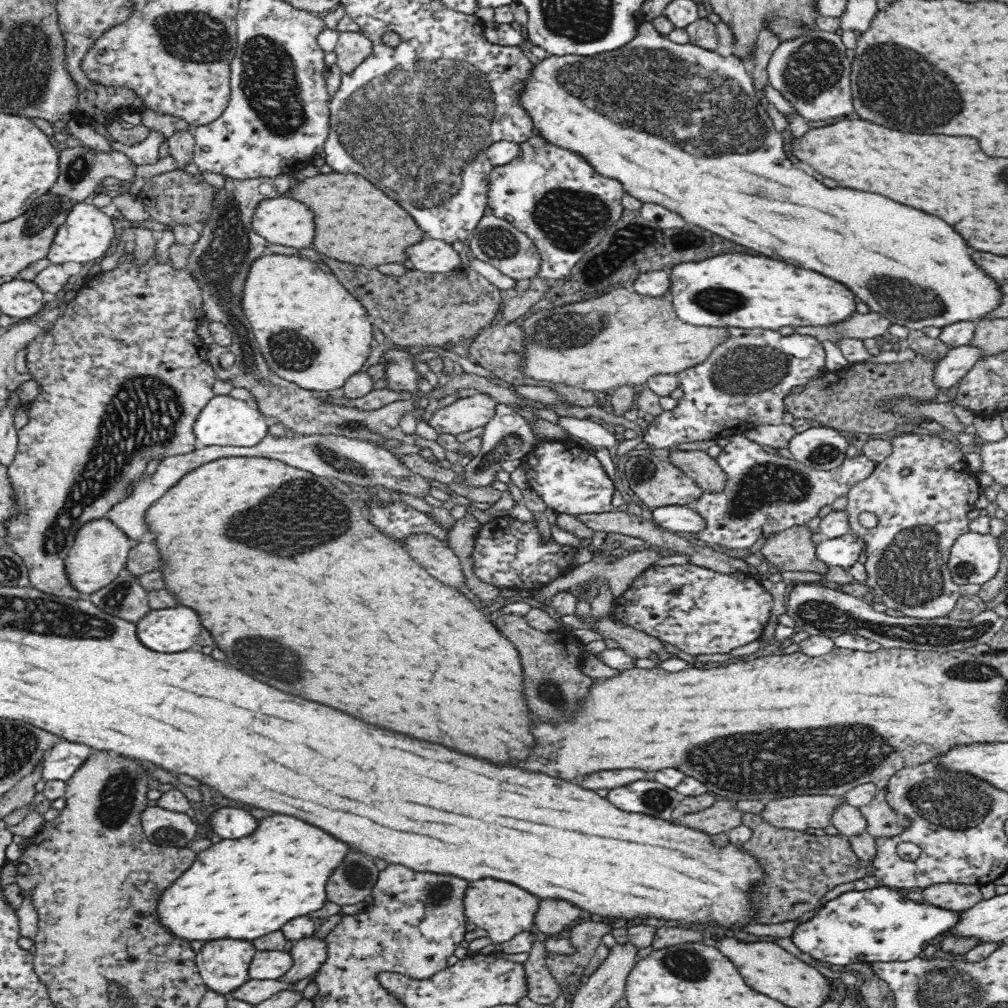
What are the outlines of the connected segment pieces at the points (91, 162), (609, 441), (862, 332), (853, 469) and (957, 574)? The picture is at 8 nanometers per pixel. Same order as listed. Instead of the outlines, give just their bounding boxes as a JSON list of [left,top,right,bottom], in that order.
[[48,145,137,203],[561,417,616,447],[796,311,891,351],[688,434,876,550],[945,534,1001,586]]

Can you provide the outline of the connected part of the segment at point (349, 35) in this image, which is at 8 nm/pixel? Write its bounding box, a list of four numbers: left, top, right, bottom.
[333,31,373,74]

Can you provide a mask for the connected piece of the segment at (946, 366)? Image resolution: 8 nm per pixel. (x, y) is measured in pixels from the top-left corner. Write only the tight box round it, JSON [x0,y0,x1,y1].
[933,345,982,388]

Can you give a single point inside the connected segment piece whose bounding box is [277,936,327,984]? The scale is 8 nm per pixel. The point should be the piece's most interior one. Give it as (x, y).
(307, 955)

